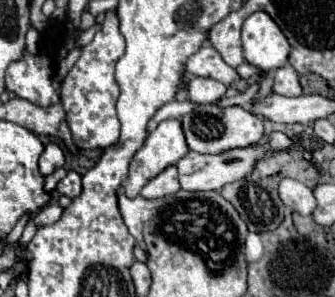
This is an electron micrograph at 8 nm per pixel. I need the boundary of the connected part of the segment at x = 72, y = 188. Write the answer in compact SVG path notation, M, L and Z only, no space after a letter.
M68 172L66 178L62 178L56 186L56 190L62 194L62 196L68 196L68 198L76 198L80 192L82 192L82 182L80 182L80 174L76 172Z

